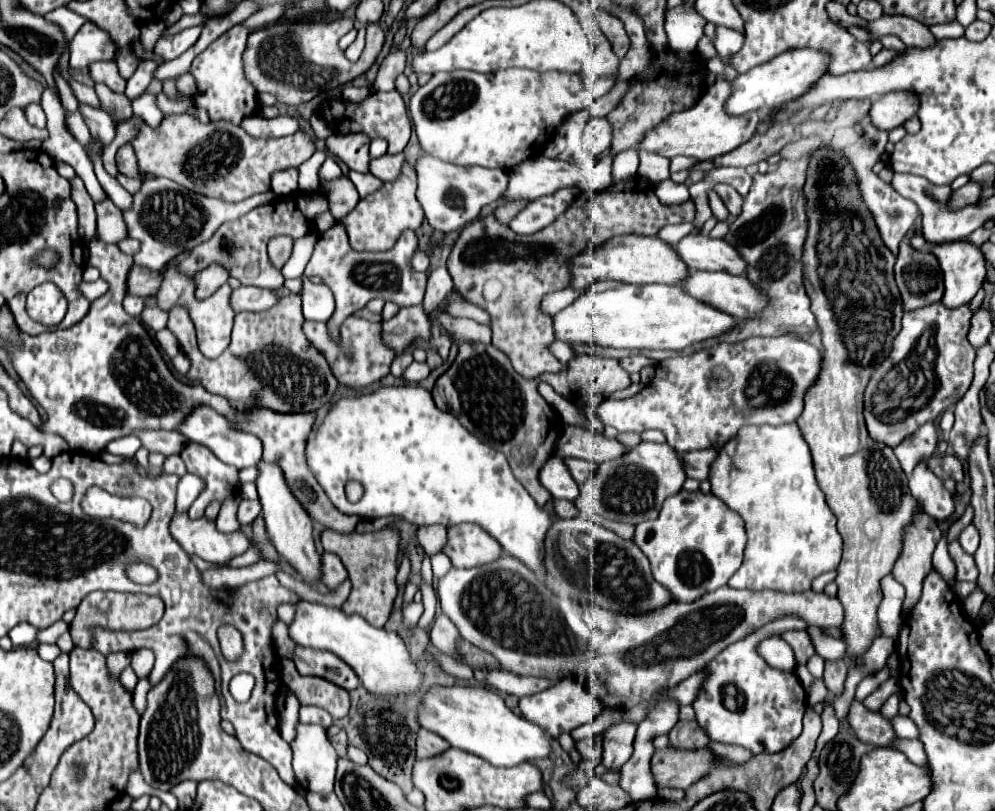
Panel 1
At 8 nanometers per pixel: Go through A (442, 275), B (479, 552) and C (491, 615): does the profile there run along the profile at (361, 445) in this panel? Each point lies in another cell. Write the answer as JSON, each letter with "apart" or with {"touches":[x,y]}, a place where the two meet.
{"A":"apart","B":{"touches":[483,530]},"C":{"touches":[523,563]}}

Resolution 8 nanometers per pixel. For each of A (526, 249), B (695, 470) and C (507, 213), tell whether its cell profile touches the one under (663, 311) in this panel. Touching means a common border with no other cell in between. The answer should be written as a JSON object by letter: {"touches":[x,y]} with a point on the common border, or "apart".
{"A":{"touches":[552,328]},"B":"apart","C":"apart"}

